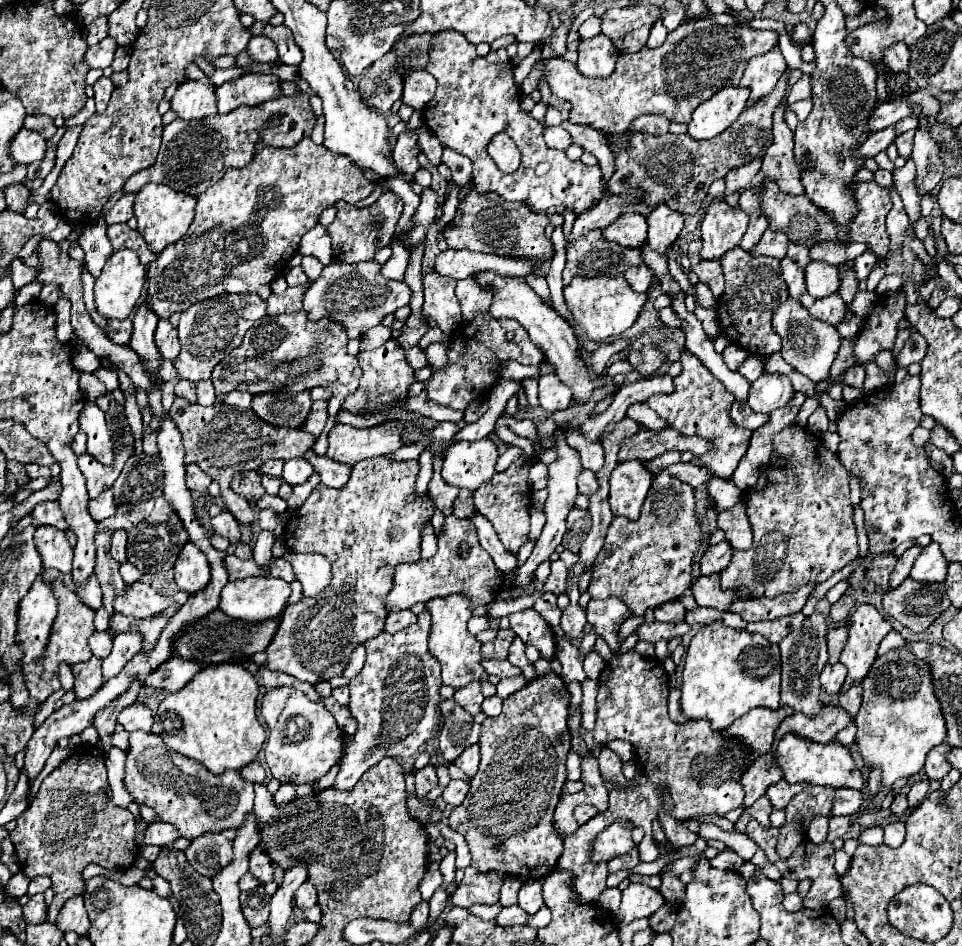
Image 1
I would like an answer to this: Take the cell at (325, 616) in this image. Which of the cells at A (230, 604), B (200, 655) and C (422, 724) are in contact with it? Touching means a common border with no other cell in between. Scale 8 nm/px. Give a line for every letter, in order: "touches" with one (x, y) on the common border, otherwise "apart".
A: touches (283, 610)
B: touches (274, 634)
C: touches (373, 638)

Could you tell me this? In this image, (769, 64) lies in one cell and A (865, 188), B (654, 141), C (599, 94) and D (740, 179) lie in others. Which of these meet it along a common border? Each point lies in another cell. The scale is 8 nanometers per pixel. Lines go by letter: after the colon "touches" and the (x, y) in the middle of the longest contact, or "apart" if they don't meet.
A: apart
B: touches (768, 92)
C: touches (750, 58)
D: apart

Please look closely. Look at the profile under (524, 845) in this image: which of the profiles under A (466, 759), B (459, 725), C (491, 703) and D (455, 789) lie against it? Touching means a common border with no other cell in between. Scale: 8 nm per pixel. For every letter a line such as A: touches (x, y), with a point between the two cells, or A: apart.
A: touches (479, 762)
B: touches (480, 734)
C: touches (500, 712)
D: touches (465, 797)

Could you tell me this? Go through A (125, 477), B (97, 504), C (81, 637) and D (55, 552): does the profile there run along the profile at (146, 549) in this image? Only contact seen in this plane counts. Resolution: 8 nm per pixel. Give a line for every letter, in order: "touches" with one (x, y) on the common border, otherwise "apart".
A: touches (149, 513)
B: apart
C: apart
D: apart

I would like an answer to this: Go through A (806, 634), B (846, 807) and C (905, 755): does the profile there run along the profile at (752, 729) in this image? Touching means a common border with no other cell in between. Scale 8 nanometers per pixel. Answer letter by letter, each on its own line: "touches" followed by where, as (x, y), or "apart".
A: touches (789, 707)
B: apart
C: apart

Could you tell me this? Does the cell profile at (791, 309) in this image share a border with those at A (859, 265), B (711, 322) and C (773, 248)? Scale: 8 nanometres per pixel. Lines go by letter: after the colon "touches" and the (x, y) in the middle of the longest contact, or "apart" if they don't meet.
A: apart
B: apart
C: apart

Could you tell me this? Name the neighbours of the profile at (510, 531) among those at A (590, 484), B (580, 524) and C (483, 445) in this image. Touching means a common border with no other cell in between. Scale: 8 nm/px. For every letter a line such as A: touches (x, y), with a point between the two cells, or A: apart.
A: apart
B: apart
C: touches (485, 483)

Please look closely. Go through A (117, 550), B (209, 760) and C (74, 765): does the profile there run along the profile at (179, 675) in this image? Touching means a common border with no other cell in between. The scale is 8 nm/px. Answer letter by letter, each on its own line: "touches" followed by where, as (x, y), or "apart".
A: apart
B: touches (189, 681)
C: apart

